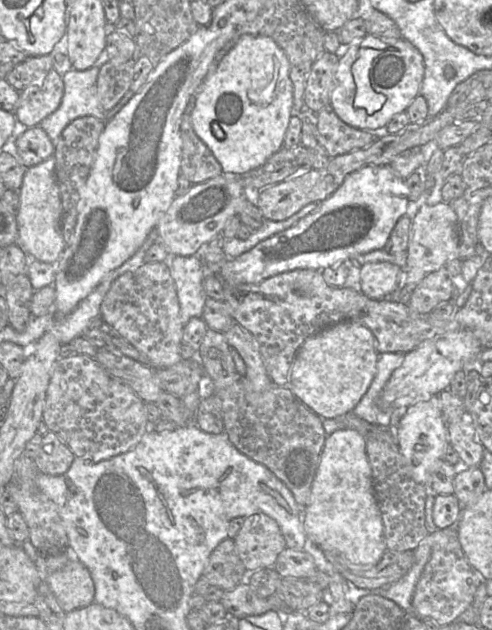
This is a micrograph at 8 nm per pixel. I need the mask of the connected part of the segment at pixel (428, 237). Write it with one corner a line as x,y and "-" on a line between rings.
443,201
430,206
421,202
410,227
407,263
403,271
402,285
389,298
384,300
408,304
415,287
425,276
445,267
449,261
459,258
459,244
459,221
451,204

